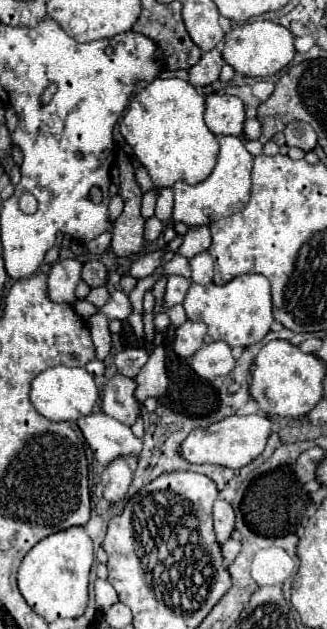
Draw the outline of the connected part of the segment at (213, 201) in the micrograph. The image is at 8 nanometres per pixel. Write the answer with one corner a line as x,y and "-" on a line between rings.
220,136
220,152
212,174
196,186
188,186
186,182
174,184
174,222
184,222
188,226
212,224
216,218
224,218
244,210
250,202
250,172
252,172
254,156
244,148
238,136

